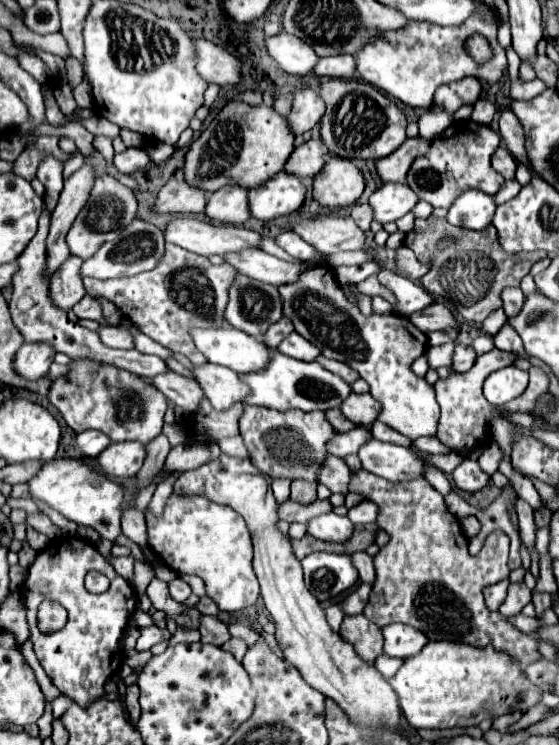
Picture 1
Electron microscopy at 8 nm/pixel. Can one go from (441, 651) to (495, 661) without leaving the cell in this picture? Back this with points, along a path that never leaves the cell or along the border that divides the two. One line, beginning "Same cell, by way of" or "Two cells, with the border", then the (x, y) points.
Same cell, by way of (446, 647), (450, 662)

